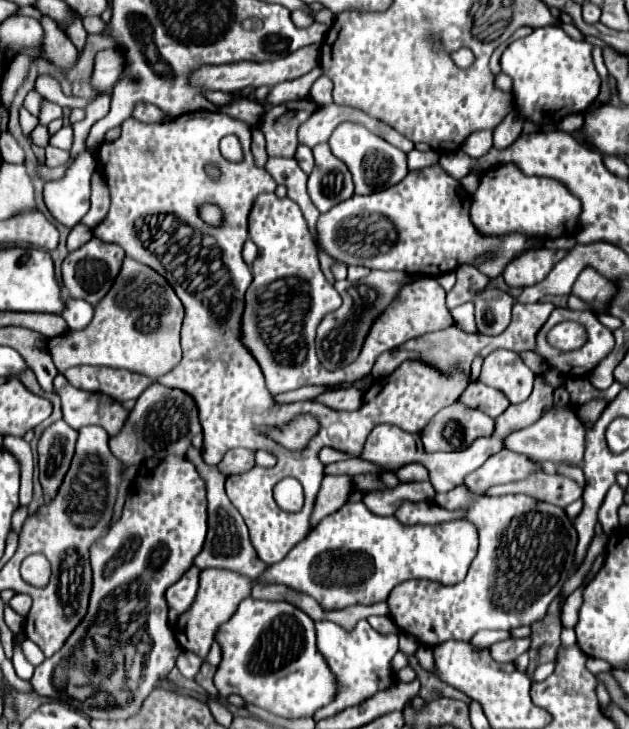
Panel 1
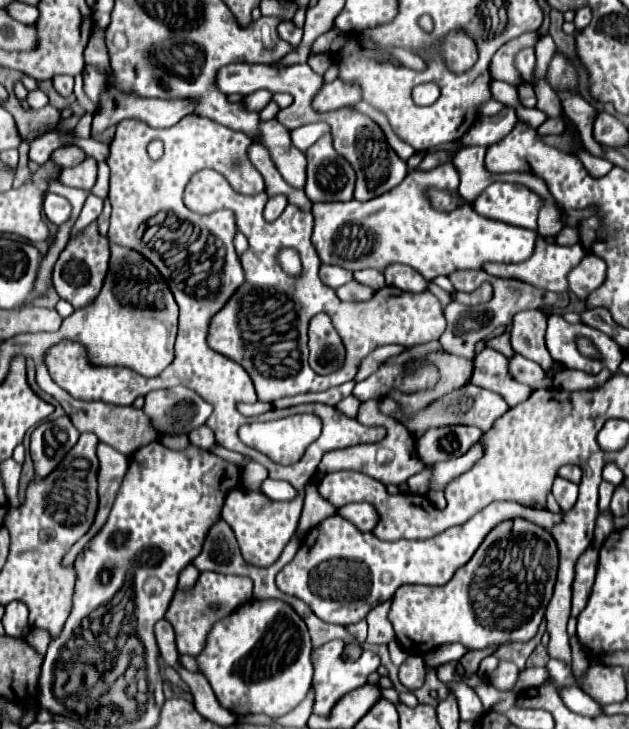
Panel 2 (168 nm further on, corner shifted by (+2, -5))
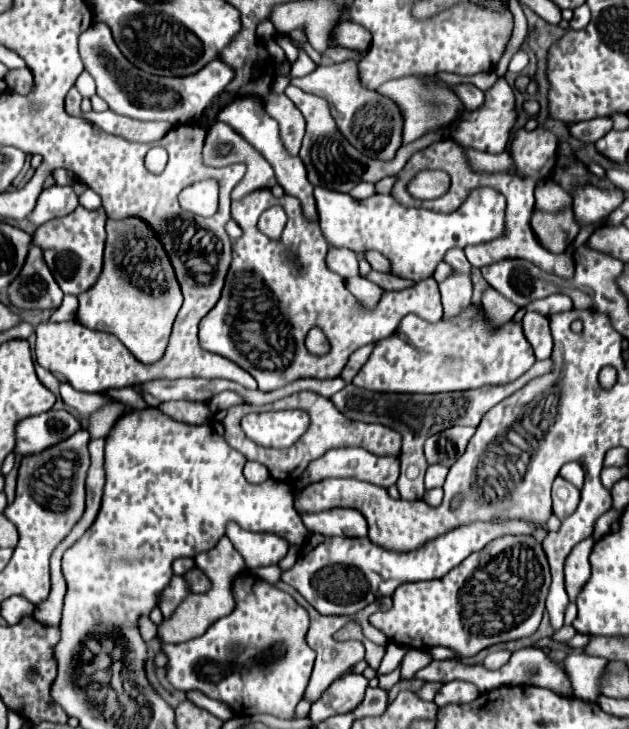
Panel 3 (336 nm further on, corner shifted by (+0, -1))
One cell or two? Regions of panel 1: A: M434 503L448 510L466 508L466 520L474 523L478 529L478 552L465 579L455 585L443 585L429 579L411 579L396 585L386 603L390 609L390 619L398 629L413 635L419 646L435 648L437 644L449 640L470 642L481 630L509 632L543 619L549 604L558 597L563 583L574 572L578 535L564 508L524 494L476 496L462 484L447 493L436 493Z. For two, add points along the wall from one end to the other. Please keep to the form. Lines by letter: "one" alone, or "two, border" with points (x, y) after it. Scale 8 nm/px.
A: one

